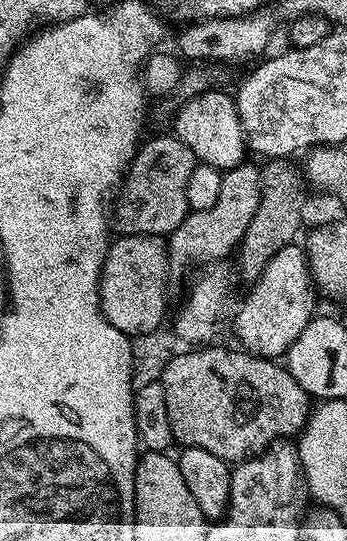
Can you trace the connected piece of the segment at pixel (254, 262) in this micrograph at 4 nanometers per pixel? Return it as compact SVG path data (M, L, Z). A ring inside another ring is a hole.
M270 159L260 168L260 207L244 231L244 239L236 250L238 257L237 276L242 276L246 283L257 281L258 276L268 267L272 255L284 247L295 244L298 232L304 229L303 208L308 196L308 182L303 170L294 166L290 159Z

